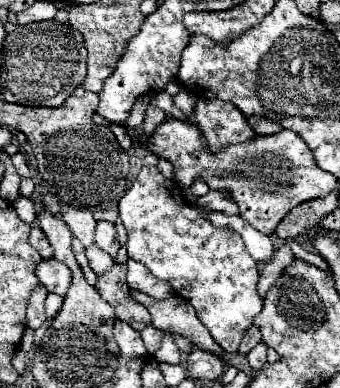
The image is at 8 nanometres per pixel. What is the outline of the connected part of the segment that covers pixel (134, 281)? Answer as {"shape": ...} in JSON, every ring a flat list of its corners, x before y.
{"shape":[[133,258,127,260,127,284,131,290,137,290,137,292,145,292,147,296,153,296,157,300,165,300,169,296,173,296,171,288,167,282,161,282,157,280,149,268,141,262,133,262]]}

